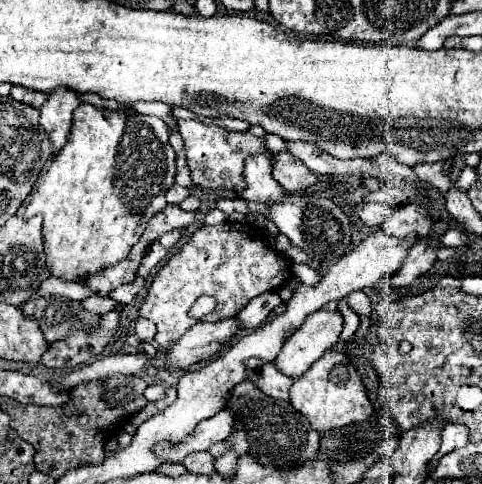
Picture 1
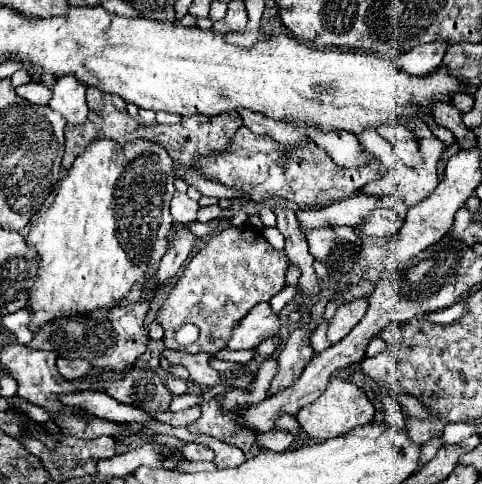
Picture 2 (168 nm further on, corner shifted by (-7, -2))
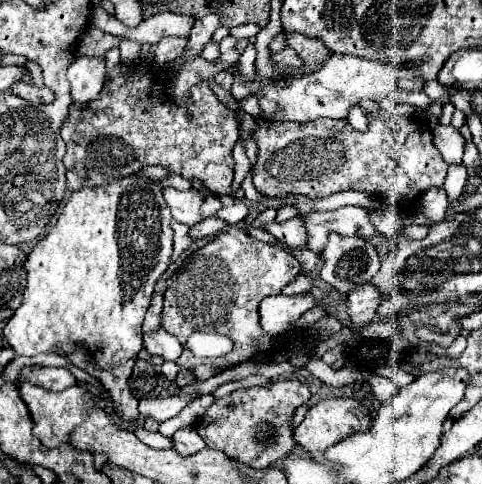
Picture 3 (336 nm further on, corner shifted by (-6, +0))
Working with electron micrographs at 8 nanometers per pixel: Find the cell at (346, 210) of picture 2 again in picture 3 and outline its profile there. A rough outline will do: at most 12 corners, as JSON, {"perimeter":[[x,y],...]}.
{"perimeter":[[301,214],[265,226],[291,248],[307,248],[307,228]]}

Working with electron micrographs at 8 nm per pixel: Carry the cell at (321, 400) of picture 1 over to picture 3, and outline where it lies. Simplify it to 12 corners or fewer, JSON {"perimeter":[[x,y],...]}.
{"perimeter":[[325,398],[307,410],[293,438],[323,458],[347,434],[367,430],[355,398]]}

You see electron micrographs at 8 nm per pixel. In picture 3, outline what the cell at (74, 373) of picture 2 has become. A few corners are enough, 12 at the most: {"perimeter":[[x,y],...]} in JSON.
{"perimeter":[[67,368],[23,370],[31,382],[59,392],[77,384]]}

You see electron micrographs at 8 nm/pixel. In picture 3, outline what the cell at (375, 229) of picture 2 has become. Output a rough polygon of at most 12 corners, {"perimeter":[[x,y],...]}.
{"perimeter":[[359,206],[305,216],[307,248],[323,251],[329,232],[377,236],[369,212]]}

